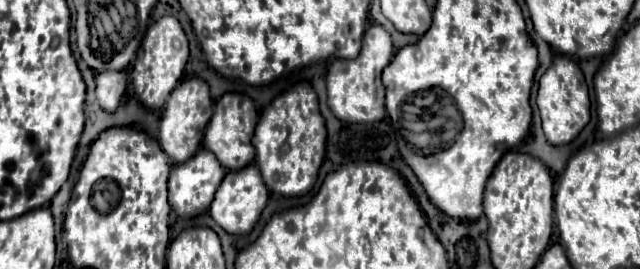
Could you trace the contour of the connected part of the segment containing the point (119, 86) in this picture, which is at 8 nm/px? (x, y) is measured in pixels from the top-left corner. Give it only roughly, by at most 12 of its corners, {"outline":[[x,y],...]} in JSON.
{"outline":[[125,71],[95,75],[97,101],[105,111],[115,111],[127,89]]}

